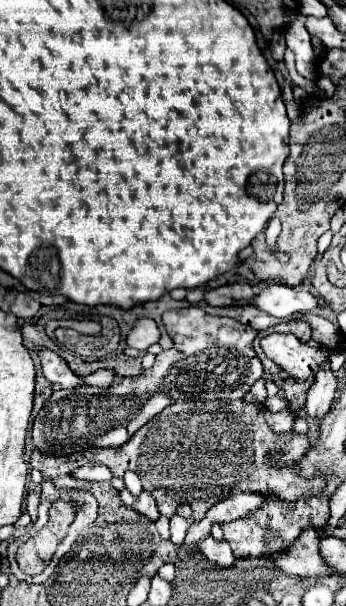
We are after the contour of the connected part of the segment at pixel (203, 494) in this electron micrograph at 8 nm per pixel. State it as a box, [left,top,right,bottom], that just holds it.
[94,400,324,520]

